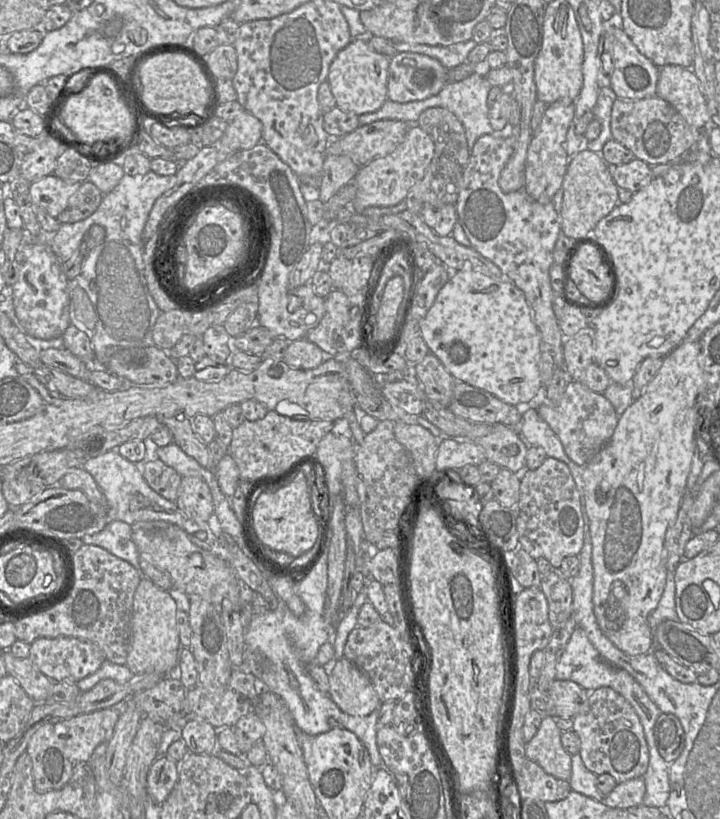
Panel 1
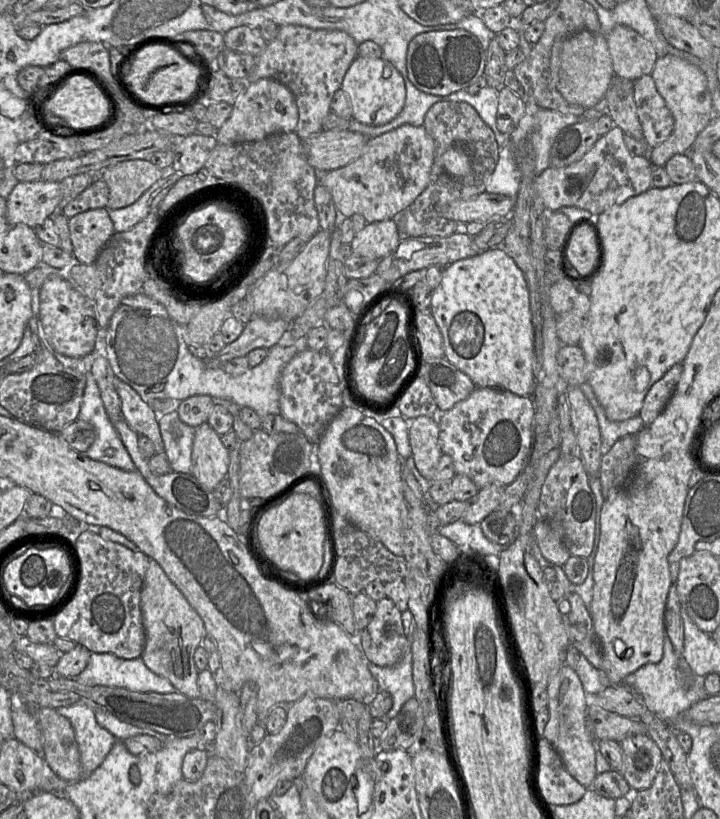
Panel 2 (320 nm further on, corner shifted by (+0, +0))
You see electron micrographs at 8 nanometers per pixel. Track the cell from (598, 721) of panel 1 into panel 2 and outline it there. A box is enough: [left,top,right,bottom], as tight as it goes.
[619,734,663,789]

